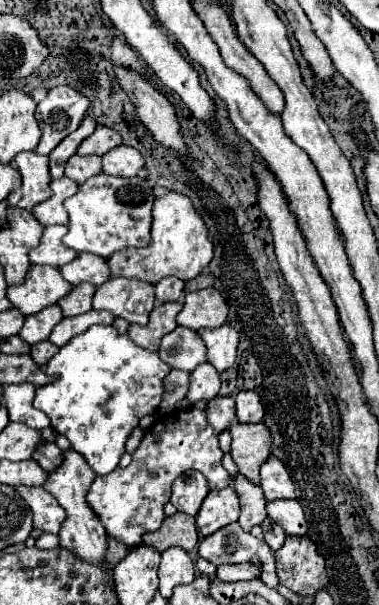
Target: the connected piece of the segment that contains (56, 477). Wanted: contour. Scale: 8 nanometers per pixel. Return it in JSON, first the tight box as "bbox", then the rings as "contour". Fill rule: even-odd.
{"bbox":[44,449,106,563],"contour":[[[74,449],[64,453],[64,463],[50,473],[48,483],[44,485],[44,489],[54,495],[54,499],[60,503],[60,507],[64,507],[66,511],[66,519],[60,527],[60,545],[70,549],[72,553],[76,553],[80,559],[90,561],[90,563],[104,563],[104,551],[106,551],[106,531],[100,523],[100,519],[96,519],[92,507],[88,507],[86,501],[86,493],[88,487],[94,483],[96,473],[88,467],[88,463],[84,461],[84,457],[80,457]]]}

